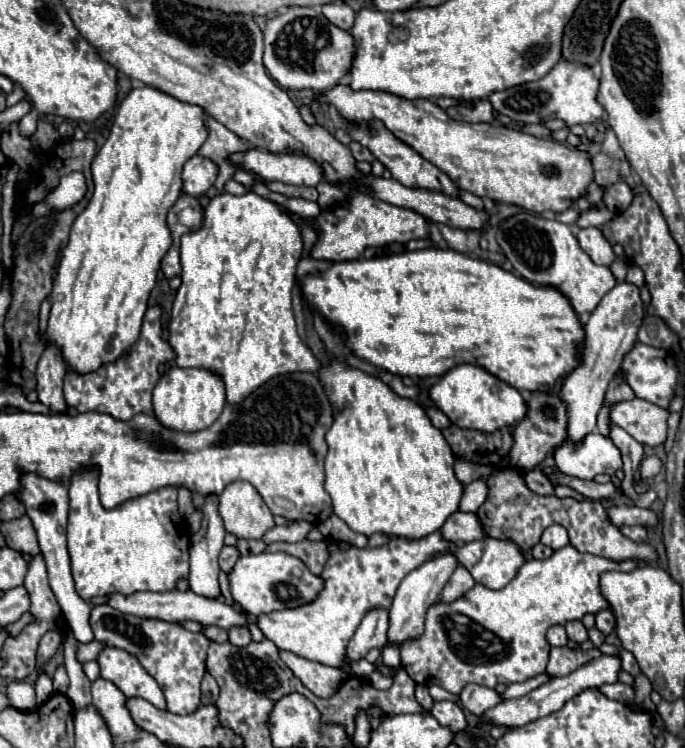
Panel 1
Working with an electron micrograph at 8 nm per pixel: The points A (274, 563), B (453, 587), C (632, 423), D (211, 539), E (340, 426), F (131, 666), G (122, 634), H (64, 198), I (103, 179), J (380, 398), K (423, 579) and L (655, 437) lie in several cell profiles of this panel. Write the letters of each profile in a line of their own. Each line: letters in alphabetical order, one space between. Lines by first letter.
A
B
C L
D
E J
F
G
H
I
K

